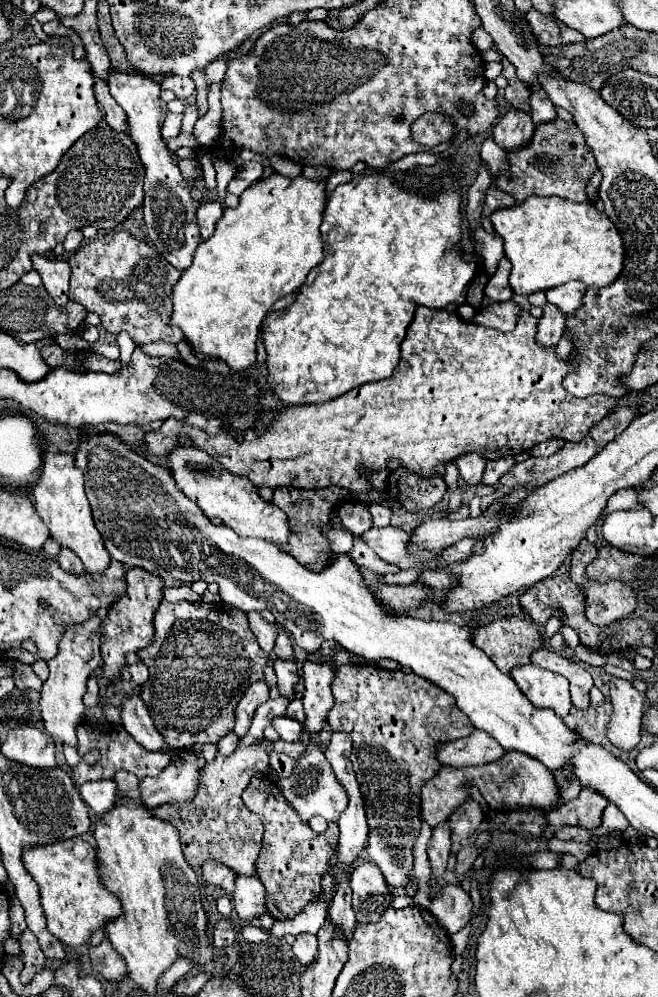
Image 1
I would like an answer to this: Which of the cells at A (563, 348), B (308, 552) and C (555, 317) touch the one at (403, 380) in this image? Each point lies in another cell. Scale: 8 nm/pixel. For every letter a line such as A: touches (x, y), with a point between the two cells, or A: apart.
A: touches (559, 356)
B: touches (313, 489)
C: touches (536, 338)

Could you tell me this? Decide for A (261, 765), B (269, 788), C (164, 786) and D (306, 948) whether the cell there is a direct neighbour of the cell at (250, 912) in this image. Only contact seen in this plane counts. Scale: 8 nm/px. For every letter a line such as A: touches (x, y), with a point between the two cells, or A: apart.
A: touches (246, 875)
B: touches (264, 891)
C: apart
D: apart

